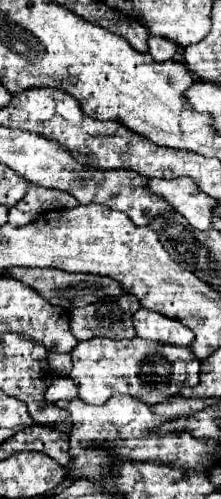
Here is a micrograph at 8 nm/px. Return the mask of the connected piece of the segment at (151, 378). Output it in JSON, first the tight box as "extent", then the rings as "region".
{"extent":[71,337,199,405],"region":[[[95,337],[77,343],[71,351],[73,369],[71,379],[79,385],[79,397],[91,405],[103,405],[109,397],[123,393],[131,395],[147,405],[163,403],[173,395],[179,395],[185,387],[195,387],[199,383],[199,359],[189,347],[163,345],[145,339],[105,339]]]}

